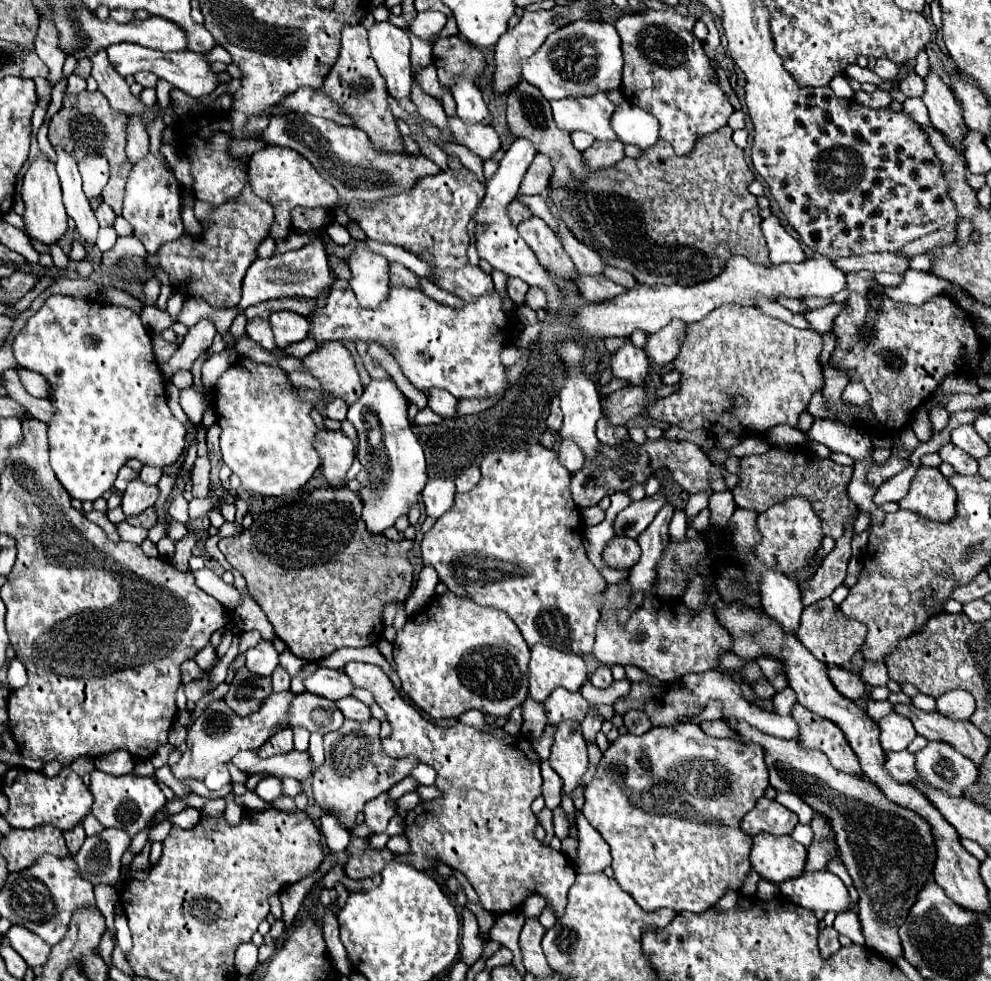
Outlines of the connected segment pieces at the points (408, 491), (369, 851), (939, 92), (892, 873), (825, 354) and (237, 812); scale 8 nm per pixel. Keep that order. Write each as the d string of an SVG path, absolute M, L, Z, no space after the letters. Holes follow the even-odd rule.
M371 380L363 396L349 406L347 420L357 428L359 442L357 442L357 458L363 470L355 476L361 484L357 494L363 502L363 520L371 534L383 534L391 528L399 516L407 516L411 506L419 502L419 494L427 484L427 468L423 448L417 442L415 434L411 432L407 420L407 400L399 392L393 380ZM367 414L377 418L381 430L381 446L373 448L369 442L367 430Z
M351 836L351 842L345 850L349 854L345 862L345 874L351 880L365 880L379 874L389 860L393 860L393 852L389 848L375 850L367 844L367 838Z
M929 72L925 78L923 102L929 108L931 126L937 128L953 148L963 152L963 138L967 136L967 130L961 116L961 106L949 86L935 72Z
M737 724L737 734L741 742L753 740L757 744L761 744L765 748L765 762L771 770L771 786L775 790L781 792L793 792L797 794L801 800L805 800L813 810L821 812L825 818L829 818L833 832L837 834L837 846L841 852L841 860L845 864L845 868L849 870L849 876L853 878L853 884L859 892L859 920L863 926L863 934L867 940L867 946L881 952L883 958L887 960L897 960L903 956L903 948L901 948L901 940L899 940L899 926L905 922L913 902L917 900L919 890L925 886L925 882L931 878L933 872L933 864L935 864L935 844L933 844L933 834L929 824L919 818L915 812L893 804L891 800L885 798L885 794L867 778L855 778L849 776L845 772L835 770L829 760L823 756L823 752L813 752L813 750L805 750L799 746L799 742L791 742L791 740L779 740L773 738L749 724Z
M827 333L823 336L823 352L821 352L821 364L825 366L827 364L827 360L829 360L829 356L834 351L836 346L836 337L833 333Z
M233 792L227 794L225 800L227 800L227 808L225 808L225 818L227 818L227 822L229 822L229 824L239 824L243 810L235 804L235 794L233 794Z

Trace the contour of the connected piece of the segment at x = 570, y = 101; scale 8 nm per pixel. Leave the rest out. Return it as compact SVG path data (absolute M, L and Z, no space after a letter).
M605 94L581 96L581 98L561 98L551 102L553 118L561 130L575 132L583 130L593 134L597 140L617 140L611 128L611 114L615 106Z

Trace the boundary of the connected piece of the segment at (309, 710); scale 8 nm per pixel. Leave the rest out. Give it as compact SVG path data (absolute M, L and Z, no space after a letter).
M311 692L299 694L289 710L290 727L303 726L309 732L319 732L319 734L337 730L343 724L343 720L345 716L341 714L335 702L325 700Z

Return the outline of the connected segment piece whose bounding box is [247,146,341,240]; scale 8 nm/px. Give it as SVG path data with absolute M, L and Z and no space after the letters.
M267 146L259 152L255 152L249 162L249 184L253 188L253 194L257 194L261 200L273 206L275 222L269 230L269 238L279 240L281 236L287 236L291 232L291 210L297 206L307 208L337 208L341 204L335 188L327 184L315 168L309 164L307 158L297 154L295 150L281 148L281 146Z

